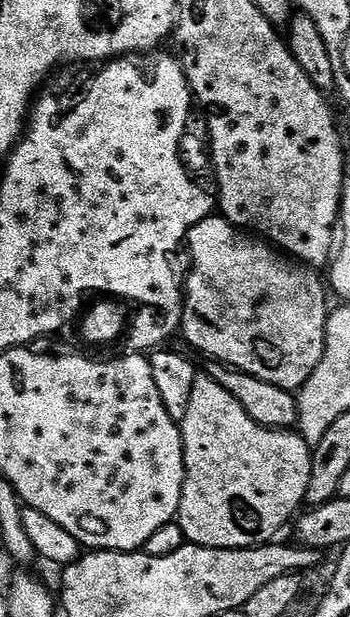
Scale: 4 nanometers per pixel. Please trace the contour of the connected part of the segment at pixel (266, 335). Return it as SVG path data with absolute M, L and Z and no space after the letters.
M224 217L200 219L188 233L188 247L193 268L189 271L189 280L183 283L179 324L186 341L195 350L210 355L210 360L271 381L271 385L279 385L285 391L296 392L313 371L325 346L327 291L322 280L321 283L317 280L318 272L286 257L268 242L234 227Z

